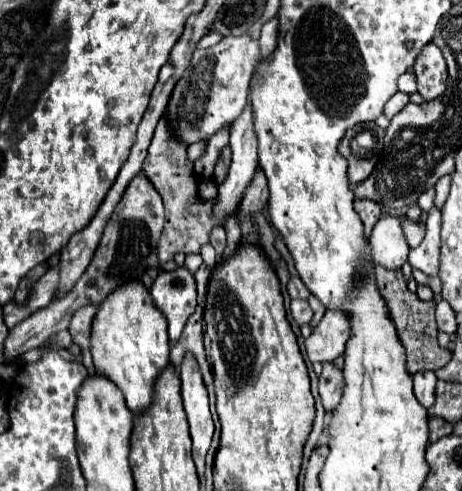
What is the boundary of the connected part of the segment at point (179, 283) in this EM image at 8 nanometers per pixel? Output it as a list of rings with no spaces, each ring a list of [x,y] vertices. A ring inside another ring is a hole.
[[[188,269],[160,273],[150,289],[156,309],[168,319],[170,341],[176,343],[184,331],[188,317],[196,309],[196,283]]]

